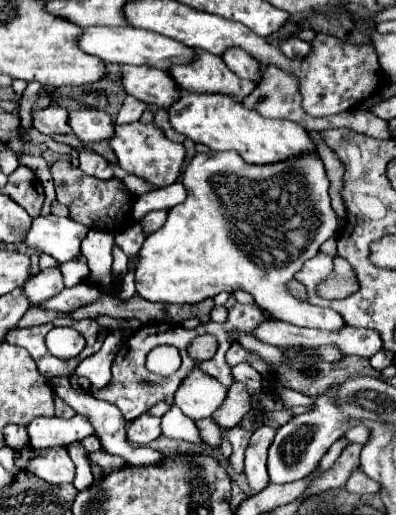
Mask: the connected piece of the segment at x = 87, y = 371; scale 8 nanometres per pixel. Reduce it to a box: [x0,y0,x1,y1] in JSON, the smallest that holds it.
[71,330,123,388]

